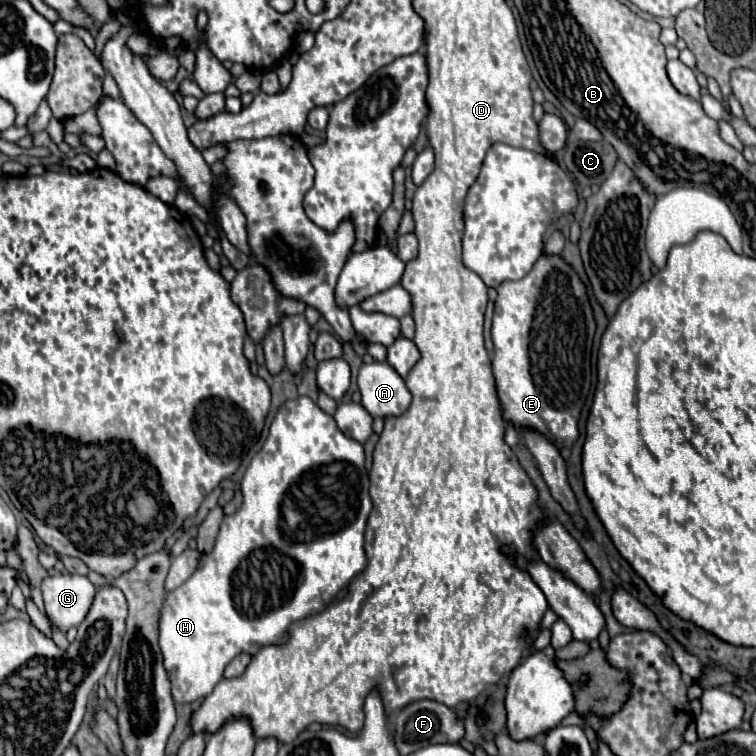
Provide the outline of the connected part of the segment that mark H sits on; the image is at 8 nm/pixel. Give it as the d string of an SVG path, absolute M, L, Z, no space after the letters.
M297 397L297 399L285 401L277 409L273 423L269 427L267 441L263 443L261 451L251 459L251 463L241 479L241 489L243 489L243 503L233 515L223 517L213 551L203 555L201 567L181 587L177 587L175 591L171 591L167 595L167 605L163 607L163 615L159 621L159 645L161 645L163 659L165 659L165 669L171 677L171 693L173 693L175 703L191 703L191 701L207 697L213 691L213 687L223 679L225 665L231 659L235 659L239 653L253 655L261 647L287 643L289 627L295 621L303 621L303 619L313 617L313 615L321 613L323 609L327 609L331 605L331 599L343 587L347 587L347 583L351 583L355 579L355 575L359 575L367 565L367 557L365 557L365 549L363 549L363 533L365 533L367 517L373 509L373 501L369 497L369 477L365 471L363 445L357 443L355 439L343 435L341 429L335 425L335 419L331 415L323 413L309 397Z

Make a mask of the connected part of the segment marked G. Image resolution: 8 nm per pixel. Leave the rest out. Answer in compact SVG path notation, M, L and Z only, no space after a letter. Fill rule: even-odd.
M71 573L45 577L41 591L51 623L55 623L63 631L77 627L79 621L83 621L95 595L95 587L85 575Z

